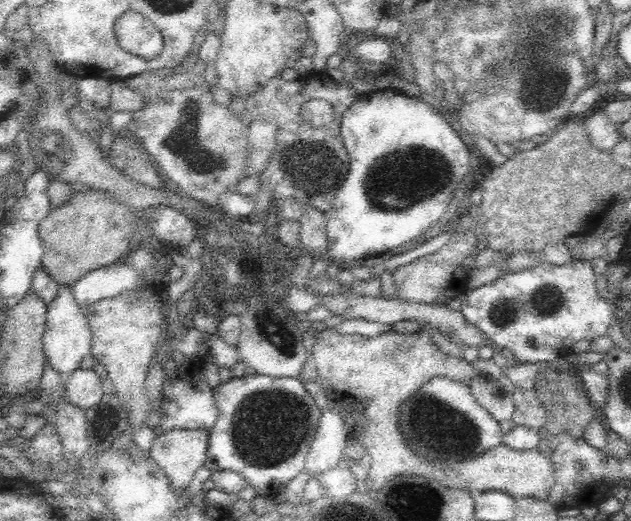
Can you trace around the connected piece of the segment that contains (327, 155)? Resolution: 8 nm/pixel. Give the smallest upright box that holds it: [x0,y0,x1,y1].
[216,72,358,221]

